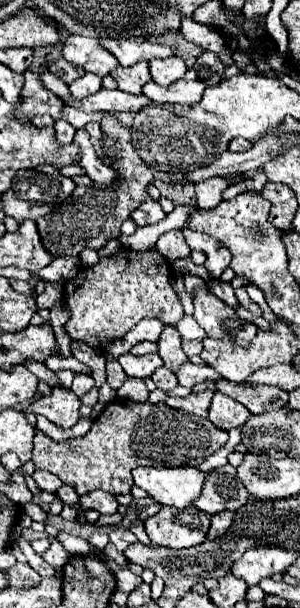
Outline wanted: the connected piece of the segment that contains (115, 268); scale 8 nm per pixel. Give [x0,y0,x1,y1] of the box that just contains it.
[64,248,184,350]

